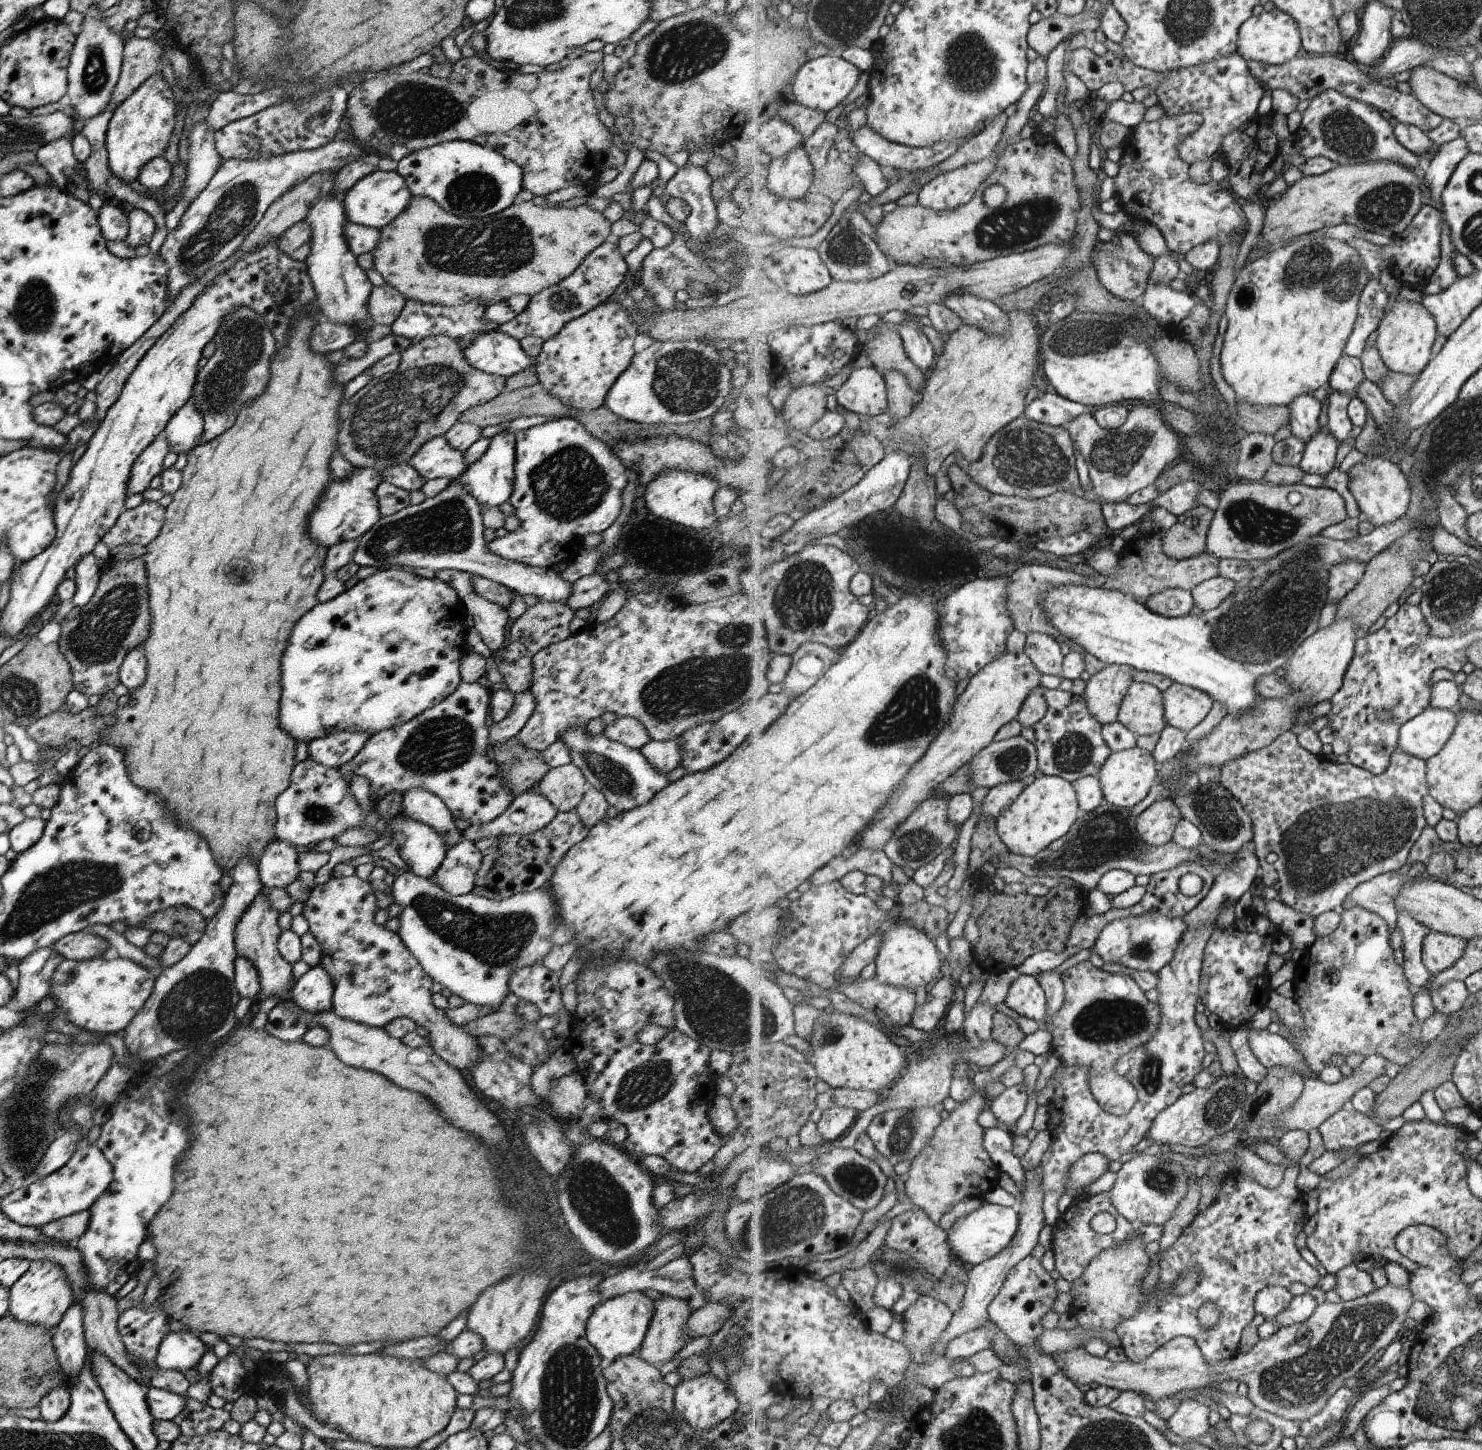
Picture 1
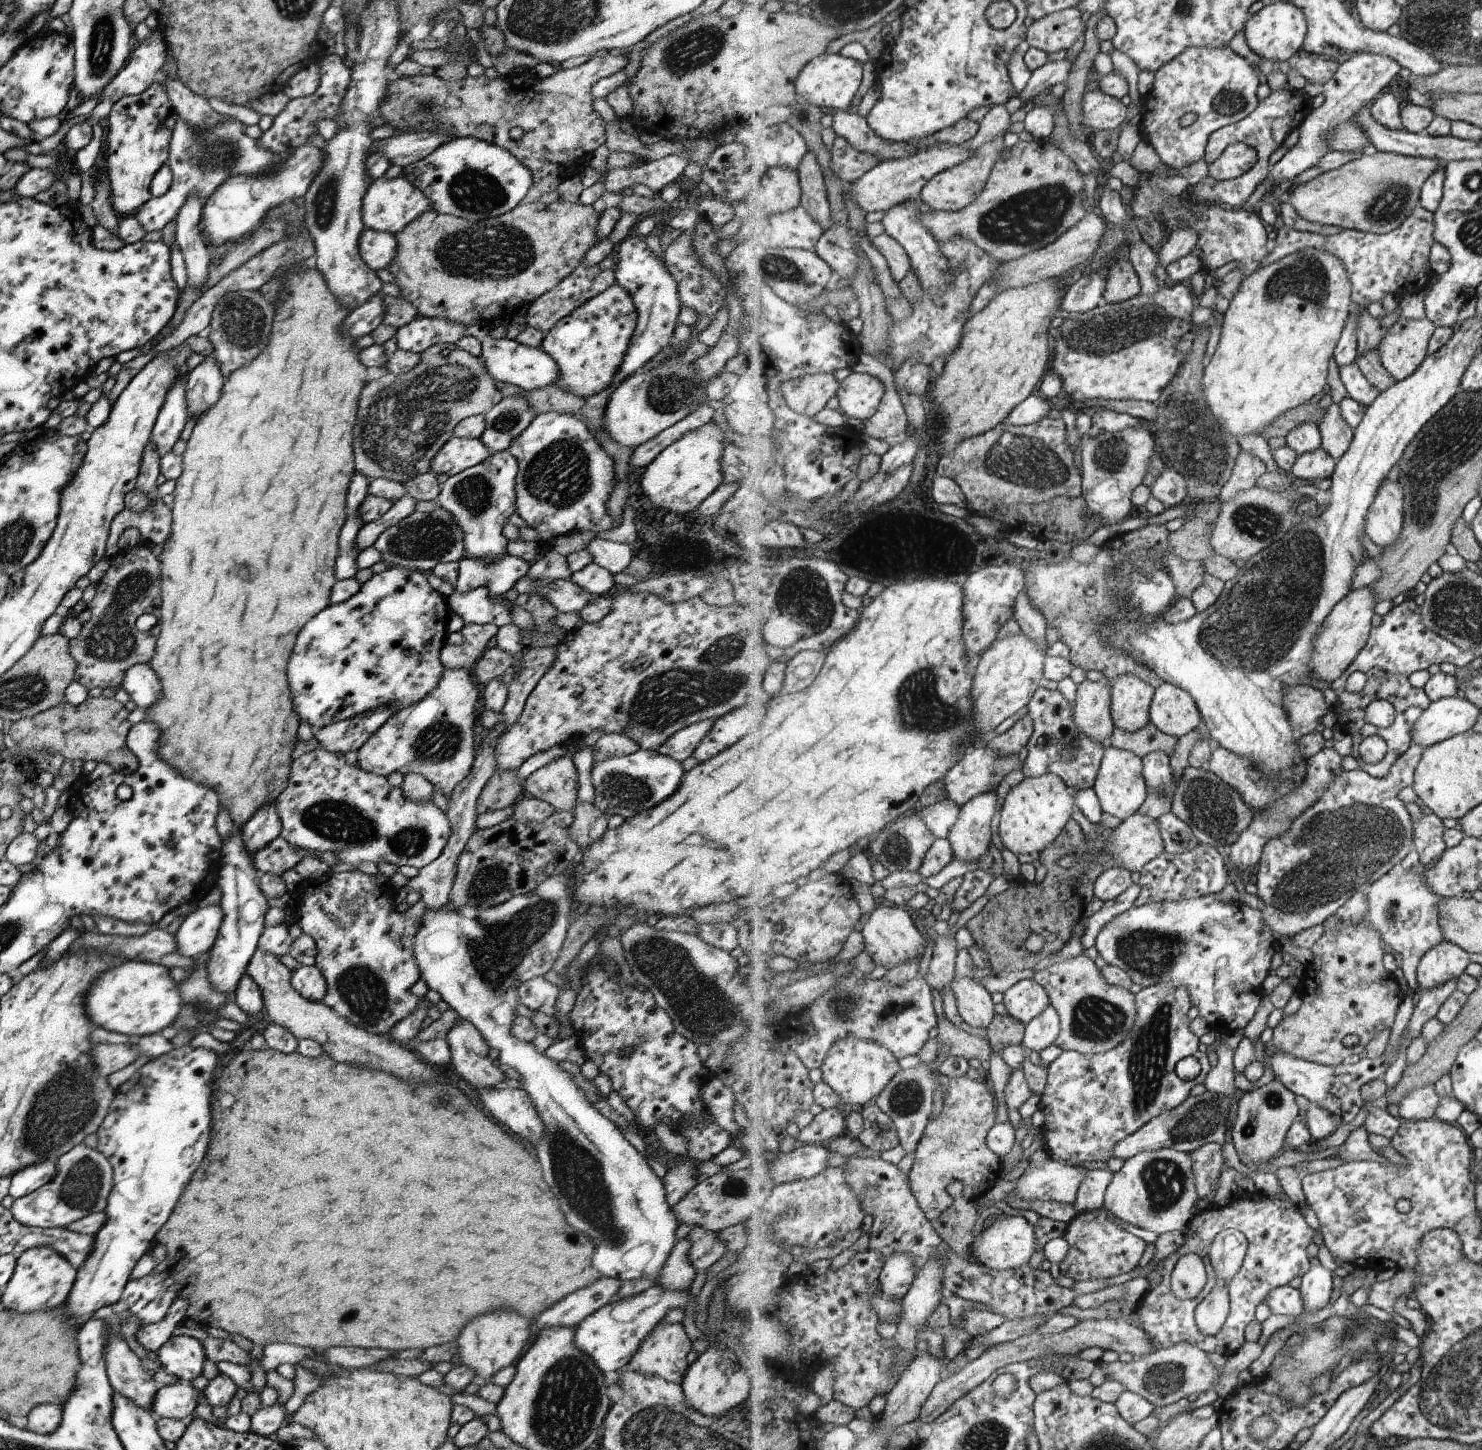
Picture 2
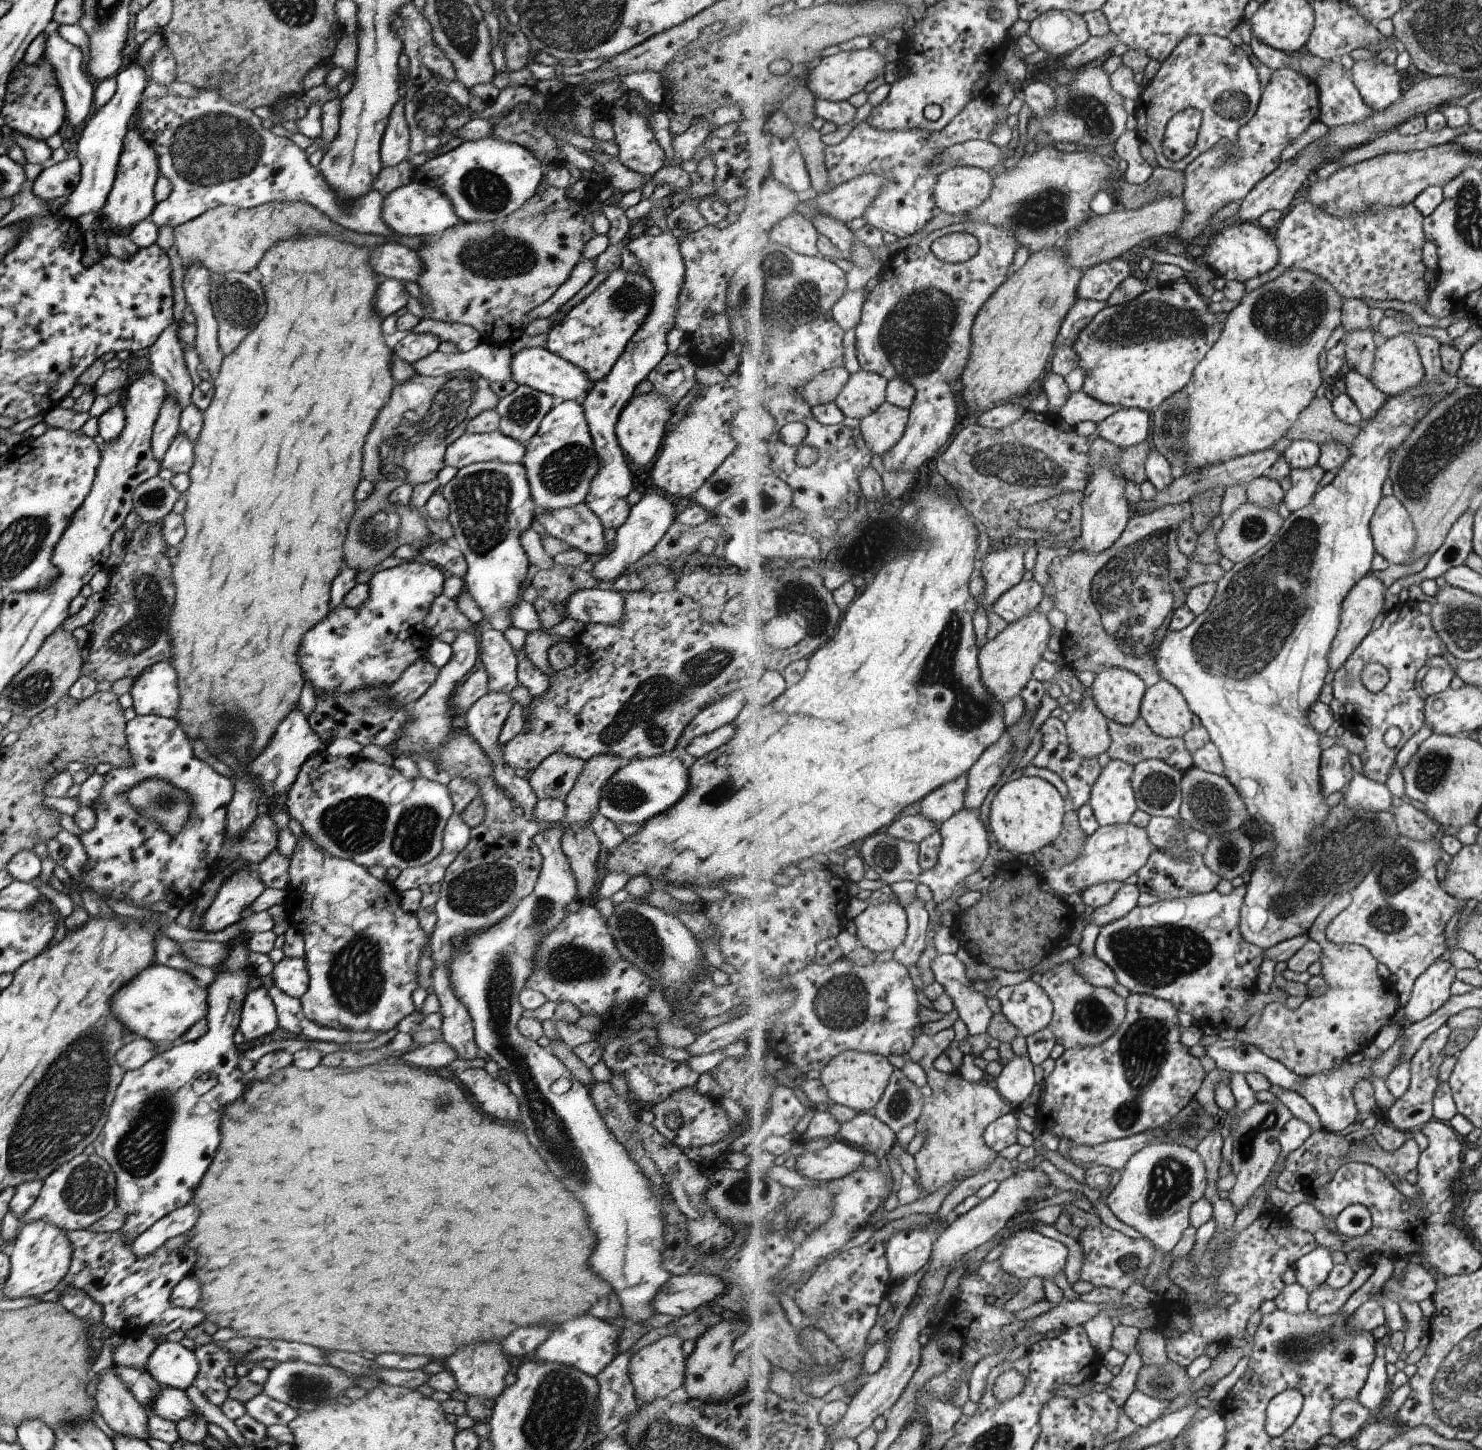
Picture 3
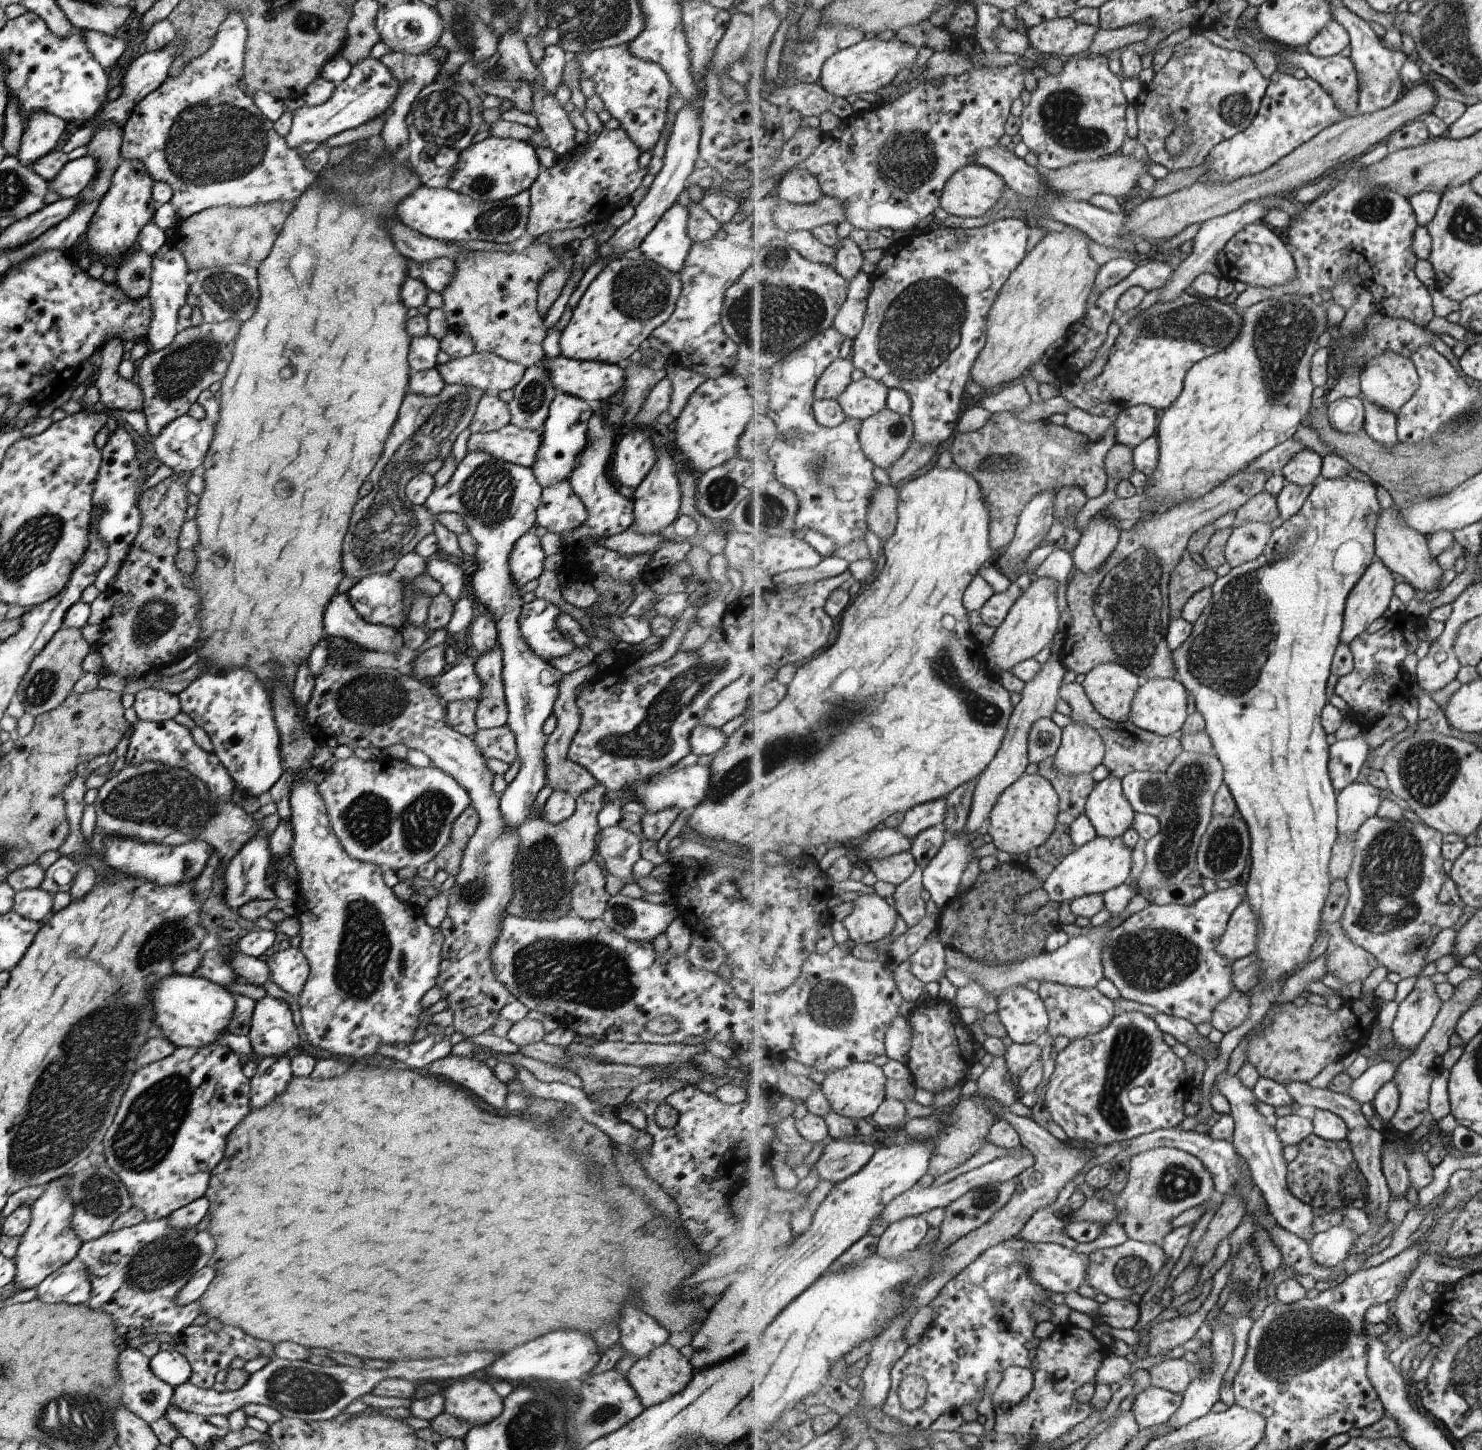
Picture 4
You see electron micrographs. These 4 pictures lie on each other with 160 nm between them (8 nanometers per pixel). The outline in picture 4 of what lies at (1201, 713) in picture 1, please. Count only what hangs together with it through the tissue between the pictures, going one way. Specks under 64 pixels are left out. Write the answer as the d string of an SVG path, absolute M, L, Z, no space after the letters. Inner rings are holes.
M1163 677L1144 680L1135 695L1129 719L1138 727L1164 737L1181 734L1189 714L1187 695L1186 686L1178 680Z

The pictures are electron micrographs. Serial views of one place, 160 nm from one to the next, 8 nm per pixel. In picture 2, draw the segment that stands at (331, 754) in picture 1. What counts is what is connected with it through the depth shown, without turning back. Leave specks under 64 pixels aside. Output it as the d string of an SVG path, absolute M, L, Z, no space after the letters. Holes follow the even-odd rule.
M379 706L355 717L327 724L313 734L314 740L322 750L343 756L346 752L357 751L371 734L393 716L393 712L395 710L389 710L387 706Z

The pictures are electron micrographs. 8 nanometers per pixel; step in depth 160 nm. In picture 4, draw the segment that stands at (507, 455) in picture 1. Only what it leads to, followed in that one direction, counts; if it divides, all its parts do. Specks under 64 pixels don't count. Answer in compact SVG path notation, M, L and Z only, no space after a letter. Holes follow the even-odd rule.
M475 451L474 453L467 453L463 457L461 462L456 465L449 480L442 487L434 488L423 504L433 517L438 512L454 512L465 518L468 521L466 526L468 533L475 542L474 555L467 559L467 561L476 564L476 568L471 575L471 581L468 583L470 586L469 592L472 593L471 596L473 596L474 600L479 600L483 604L483 608L490 613L497 629L496 644L501 651L501 680L507 709L505 725L514 734L516 754L518 754L520 762L516 776L499 794L498 800L498 809L503 820L506 825L512 827L519 826L519 822L523 822L526 817L529 817L529 807L535 798L535 794L545 786L544 744L546 740L541 725L545 718L552 713L553 701L558 693L558 682L562 677L561 672L555 669L551 663L532 653L529 645L524 642L518 627L518 616L523 604L522 597L518 588L514 585L508 569L508 556L515 541L521 538L523 533L535 526L536 506L539 504L542 490L529 467L508 463L493 458L490 454Z

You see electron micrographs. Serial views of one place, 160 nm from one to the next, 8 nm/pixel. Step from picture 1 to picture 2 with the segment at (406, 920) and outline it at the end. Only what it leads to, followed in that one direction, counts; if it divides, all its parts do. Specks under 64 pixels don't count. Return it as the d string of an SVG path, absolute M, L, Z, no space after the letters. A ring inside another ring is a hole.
M562 873L544 879L544 882L529 893L513 896L503 904L491 908L455 908L447 902L439 910L425 907L420 917L421 926L413 938L411 952L420 980L428 989L437 992L441 1000L457 1012L457 1016L465 1019L481 1034L487 1048L497 1050L500 1064L514 1069L521 1076L517 1080L522 1084L521 1090L527 1094L537 1118L543 1124L541 1140L535 1146L537 1162L543 1170L543 1180L547 1182L547 1186L551 1186L551 1192L559 1202L565 1222L571 1224L575 1230L581 1230L593 1242L593 1269L621 1282L647 1276L653 1280L655 1287L661 1268L671 1254L675 1230L679 1225L665 1201L663 1184L645 1158L623 1138L615 1125L595 1110L595 1106L585 1098L584 1091L575 1084L571 1075L559 1068L557 1061L538 1052L531 1042L517 1040L509 1034L511 1024L517 1016L518 997L515 990L519 984L544 975L553 967L569 925L567 917L571 914L572 899L570 880Z

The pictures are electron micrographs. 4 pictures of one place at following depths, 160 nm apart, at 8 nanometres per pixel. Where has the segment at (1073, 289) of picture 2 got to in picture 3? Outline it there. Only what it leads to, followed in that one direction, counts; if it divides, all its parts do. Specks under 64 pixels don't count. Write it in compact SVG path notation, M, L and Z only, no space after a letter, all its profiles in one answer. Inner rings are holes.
M1113 259L1084 270L1078 286L1078 298L1108 302L1121 282L1135 273L1133 265L1134 262Z

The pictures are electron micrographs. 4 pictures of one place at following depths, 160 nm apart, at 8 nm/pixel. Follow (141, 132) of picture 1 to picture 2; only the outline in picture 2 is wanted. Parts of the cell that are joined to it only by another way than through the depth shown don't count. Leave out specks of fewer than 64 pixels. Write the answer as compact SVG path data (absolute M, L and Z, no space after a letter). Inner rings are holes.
M158 80L144 92L124 95L111 106L106 116L101 160L108 175L112 209L119 217L134 215L151 198L148 189L155 172L167 161L171 126L175 125L176 118Z

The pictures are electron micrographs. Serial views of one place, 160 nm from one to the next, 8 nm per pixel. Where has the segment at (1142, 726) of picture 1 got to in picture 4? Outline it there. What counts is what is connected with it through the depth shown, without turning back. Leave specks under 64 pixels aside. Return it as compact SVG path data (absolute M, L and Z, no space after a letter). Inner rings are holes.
M1103 663L1094 668L1083 682L1094 707L1115 722L1125 722L1135 695L1141 686L1141 677L1119 663Z

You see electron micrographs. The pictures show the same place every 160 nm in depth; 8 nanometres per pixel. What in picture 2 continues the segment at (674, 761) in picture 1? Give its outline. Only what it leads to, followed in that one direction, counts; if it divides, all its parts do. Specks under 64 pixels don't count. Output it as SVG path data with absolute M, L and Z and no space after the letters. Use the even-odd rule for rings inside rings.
M711 718L701 720L675 732L670 738L667 738L667 741L657 746L654 752L681 763L685 758L692 756L696 745L713 726L713 721Z

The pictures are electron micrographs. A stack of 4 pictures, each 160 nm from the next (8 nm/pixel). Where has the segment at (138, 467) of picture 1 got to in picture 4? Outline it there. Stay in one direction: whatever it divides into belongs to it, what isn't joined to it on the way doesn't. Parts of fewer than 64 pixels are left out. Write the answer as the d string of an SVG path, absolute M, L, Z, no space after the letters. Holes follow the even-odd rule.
M172 240L161 245L159 250L151 255L150 263L150 285L147 296L150 300L151 320L144 340L149 350L158 351L169 346L179 331L176 314L181 305L186 303L185 297L189 286L185 283L185 275L189 270L184 256L174 247Z

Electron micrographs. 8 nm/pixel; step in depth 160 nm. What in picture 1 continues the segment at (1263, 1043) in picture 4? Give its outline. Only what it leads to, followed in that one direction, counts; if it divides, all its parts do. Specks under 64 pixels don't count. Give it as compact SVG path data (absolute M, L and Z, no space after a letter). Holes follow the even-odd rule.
M1361 906L1341 912L1339 929L1330 936L1319 937L1297 962L1293 982L1297 997L1295 1000L1300 1005L1304 1018L1303 1025L1297 1031L1282 1025L1281 1033L1305 1056L1315 1072L1323 1072L1327 1066L1333 1066L1331 1060L1335 1055L1342 1056L1345 1060L1353 1054L1360 1054L1365 1058L1379 1054L1399 1066L1406 1066L1416 1060L1417 1056L1421 1056L1430 1044L1417 1044L1405 1054L1394 1049L1395 1040L1404 1034L1409 1038L1418 1037L1423 1023L1414 1012L1414 998L1409 990L1410 981L1404 974L1403 966L1395 962L1395 952L1391 948L1392 927L1381 915Z

